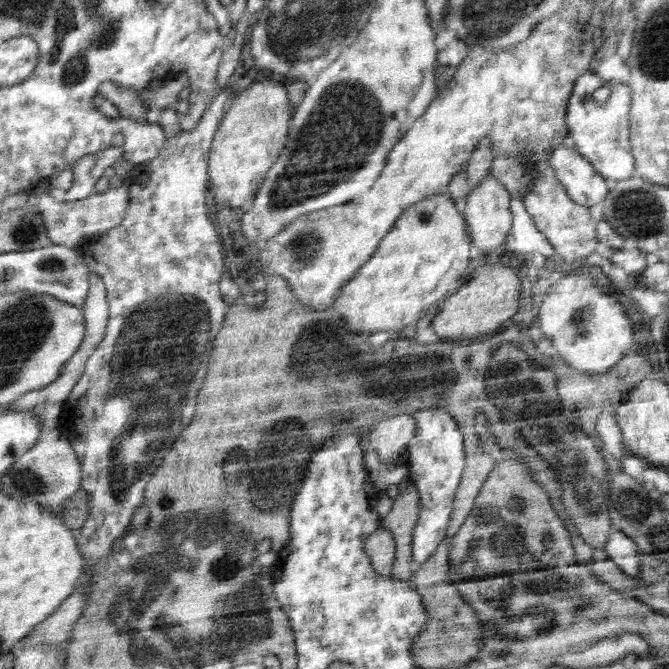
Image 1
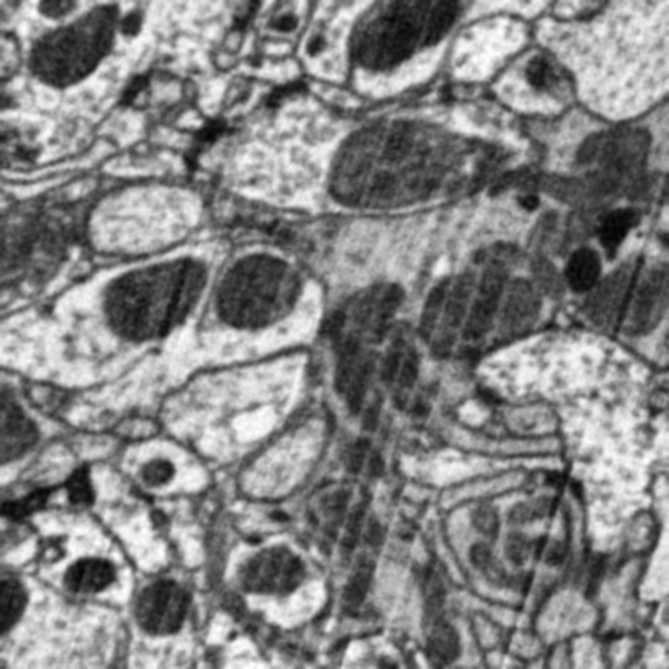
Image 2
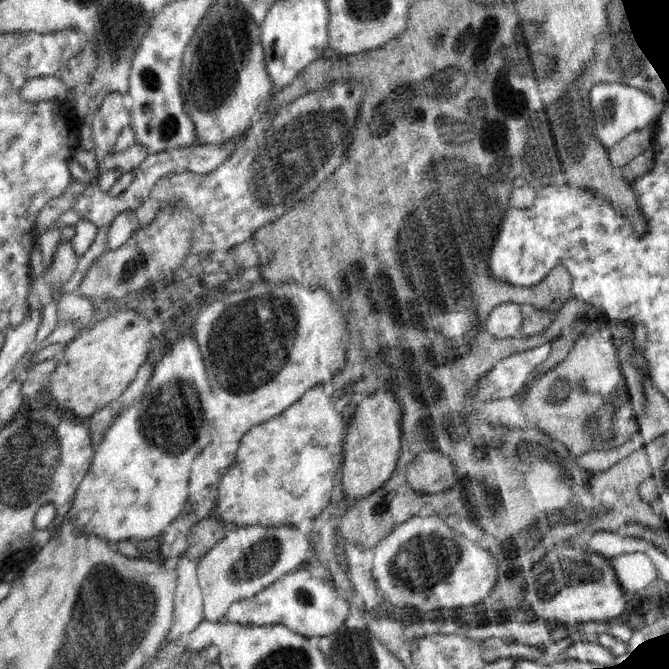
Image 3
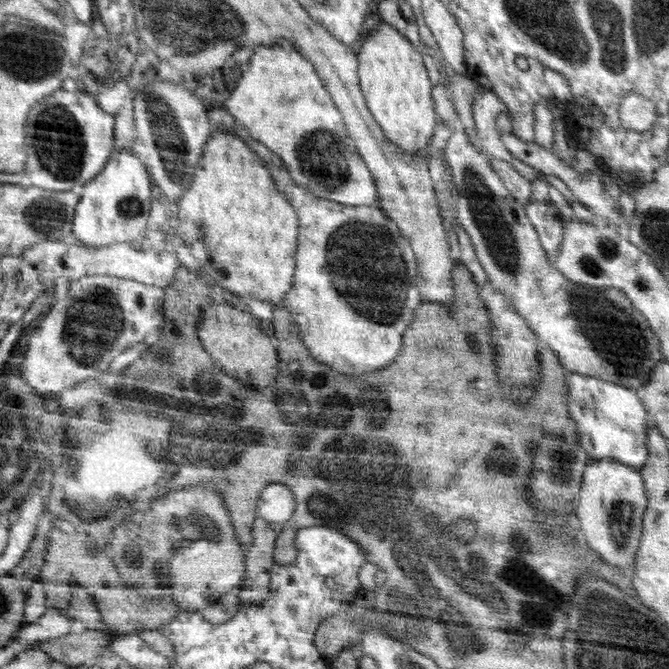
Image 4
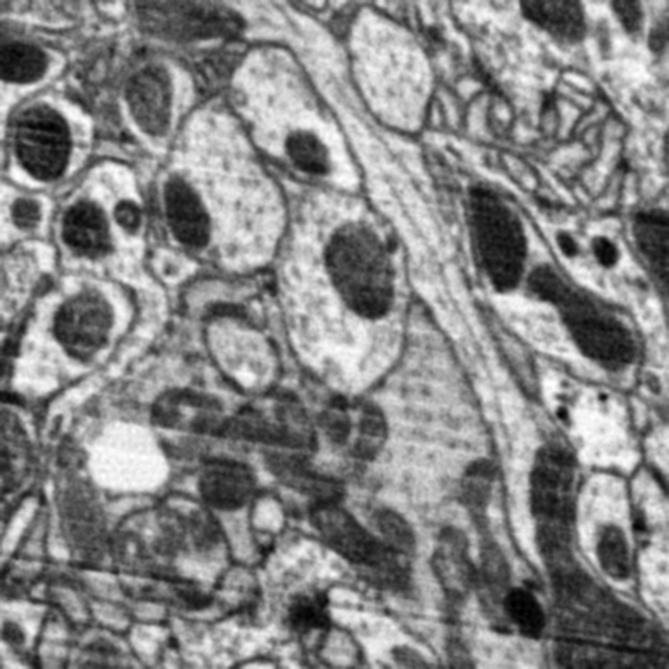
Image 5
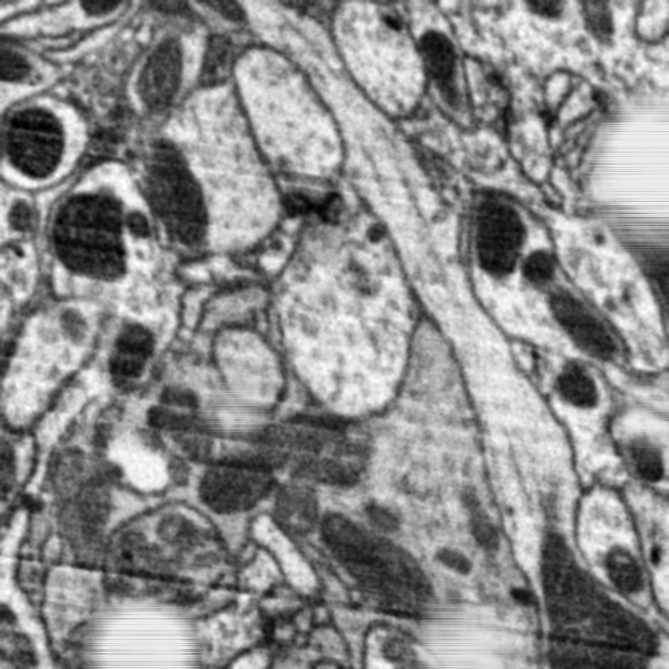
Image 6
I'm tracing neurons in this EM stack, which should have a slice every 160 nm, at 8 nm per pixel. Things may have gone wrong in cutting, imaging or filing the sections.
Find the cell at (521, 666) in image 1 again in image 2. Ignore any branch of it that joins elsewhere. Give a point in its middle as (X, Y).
(653, 586)

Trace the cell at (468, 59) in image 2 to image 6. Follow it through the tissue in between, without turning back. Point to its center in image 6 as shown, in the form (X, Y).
(578, 394)

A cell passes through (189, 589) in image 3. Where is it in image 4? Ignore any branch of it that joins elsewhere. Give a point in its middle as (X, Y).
(281, 99)

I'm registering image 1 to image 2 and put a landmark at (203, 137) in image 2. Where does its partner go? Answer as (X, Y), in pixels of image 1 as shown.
(163, 169)

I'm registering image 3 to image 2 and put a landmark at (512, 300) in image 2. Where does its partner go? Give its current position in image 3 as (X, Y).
(459, 203)

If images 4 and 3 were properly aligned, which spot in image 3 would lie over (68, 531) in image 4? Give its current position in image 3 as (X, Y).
(611, 499)

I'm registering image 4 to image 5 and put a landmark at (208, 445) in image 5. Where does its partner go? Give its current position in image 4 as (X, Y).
(212, 453)

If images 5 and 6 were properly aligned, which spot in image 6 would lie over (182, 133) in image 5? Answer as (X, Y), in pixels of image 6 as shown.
(182, 133)

